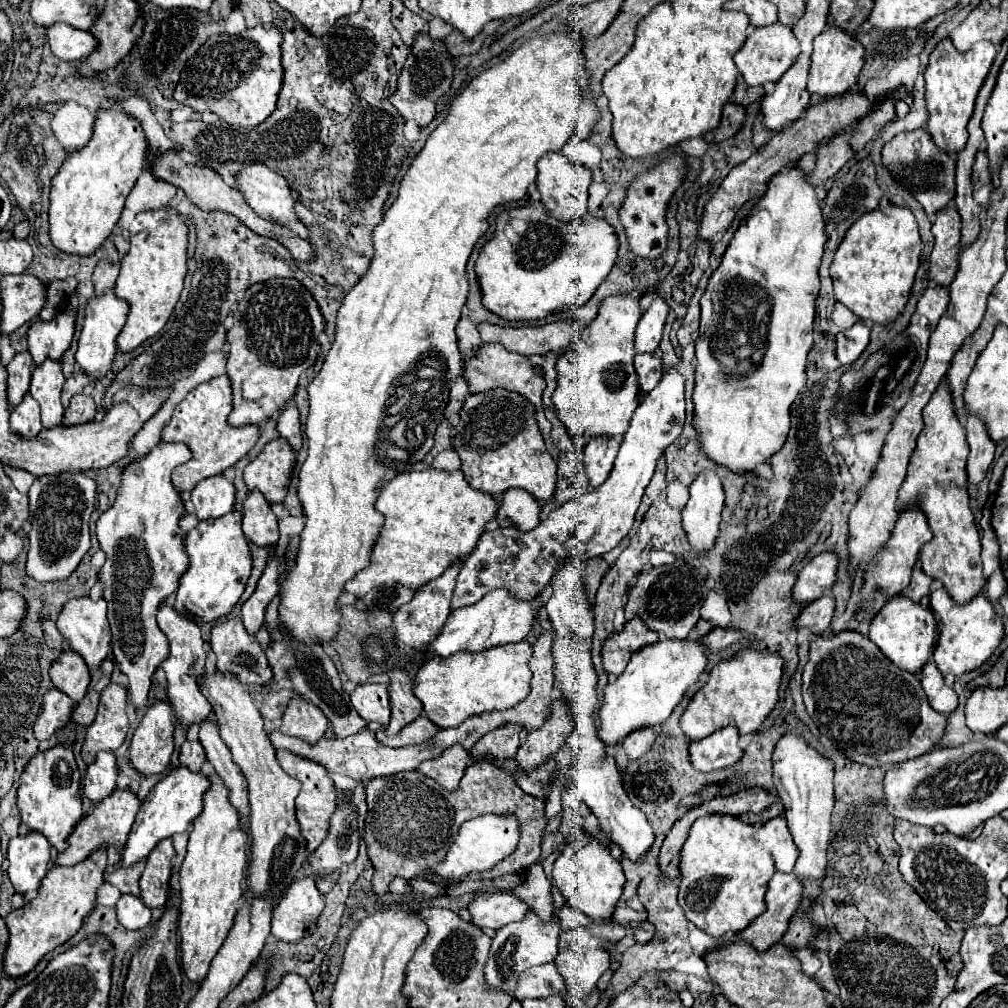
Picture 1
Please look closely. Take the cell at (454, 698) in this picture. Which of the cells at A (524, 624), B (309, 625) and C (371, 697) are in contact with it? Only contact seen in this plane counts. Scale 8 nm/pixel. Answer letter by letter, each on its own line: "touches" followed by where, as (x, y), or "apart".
A: touches (474, 652)
B: apart
C: apart

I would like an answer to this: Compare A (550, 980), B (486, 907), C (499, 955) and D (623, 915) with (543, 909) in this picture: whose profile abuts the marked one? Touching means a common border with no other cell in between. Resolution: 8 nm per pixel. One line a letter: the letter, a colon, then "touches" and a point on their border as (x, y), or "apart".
A: apart
B: touches (521, 899)
C: touches (540, 918)
D: apart

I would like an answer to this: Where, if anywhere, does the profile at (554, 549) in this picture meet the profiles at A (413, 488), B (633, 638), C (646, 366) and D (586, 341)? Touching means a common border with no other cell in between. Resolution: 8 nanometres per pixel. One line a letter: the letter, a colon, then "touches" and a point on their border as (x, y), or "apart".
A: touches (475, 546)
B: apart
C: touches (658, 381)
D: touches (631, 416)

